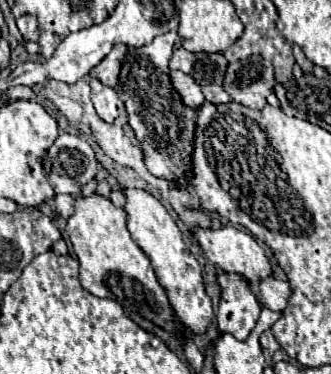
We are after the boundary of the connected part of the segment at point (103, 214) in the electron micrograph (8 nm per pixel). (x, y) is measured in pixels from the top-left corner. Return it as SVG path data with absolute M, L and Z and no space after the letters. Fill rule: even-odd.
M97 193L87 199L77 199L75 213L67 219L65 231L81 263L79 281L91 295L113 299L125 309L135 307L135 313L149 319L157 327L169 331L177 339L187 333L185 325L181 323L167 299L167 291L159 285L147 255L131 239L127 231L127 215L123 209L115 207L107 197L101 197Z

